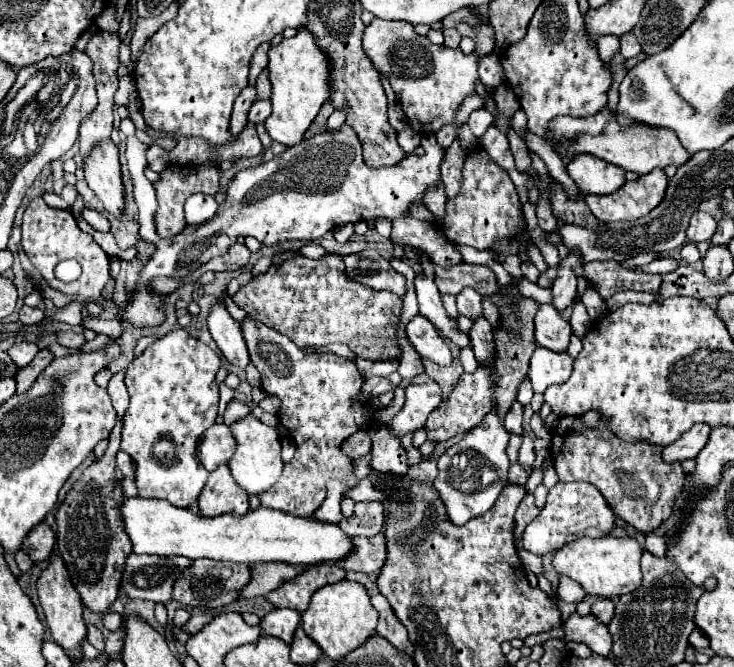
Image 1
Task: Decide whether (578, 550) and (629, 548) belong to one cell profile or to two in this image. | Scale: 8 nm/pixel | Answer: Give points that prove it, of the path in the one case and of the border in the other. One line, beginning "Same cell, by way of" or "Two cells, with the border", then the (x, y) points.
Same cell, by way of (604, 547)

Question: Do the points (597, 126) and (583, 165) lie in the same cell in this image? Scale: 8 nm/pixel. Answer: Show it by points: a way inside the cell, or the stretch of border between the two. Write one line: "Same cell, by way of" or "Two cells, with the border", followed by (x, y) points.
Two cells, with the border (567, 166), (577, 155), (589, 154), (599, 159), (604, 159), (607, 163), (617, 167), (622, 167), (626, 172)

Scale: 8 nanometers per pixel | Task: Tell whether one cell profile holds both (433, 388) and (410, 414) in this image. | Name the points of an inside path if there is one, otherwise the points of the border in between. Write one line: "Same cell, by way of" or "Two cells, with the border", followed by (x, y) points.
Same cell, by way of (422, 393)

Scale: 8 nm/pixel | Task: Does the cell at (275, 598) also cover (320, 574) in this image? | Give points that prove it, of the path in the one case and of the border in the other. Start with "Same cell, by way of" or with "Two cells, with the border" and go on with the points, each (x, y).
Same cell, by way of (298, 588)

